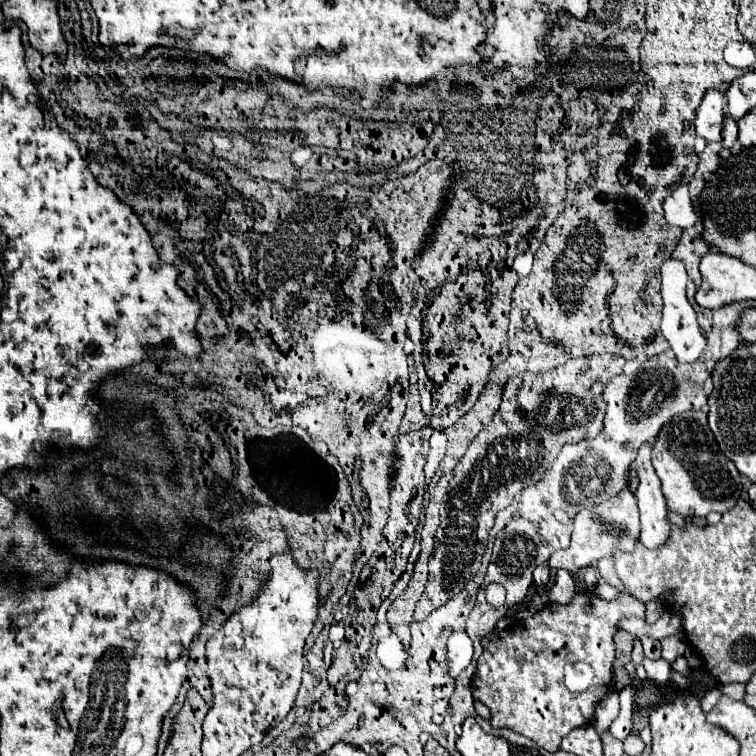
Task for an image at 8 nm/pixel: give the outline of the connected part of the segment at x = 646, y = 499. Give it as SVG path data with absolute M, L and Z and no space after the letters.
M644 443L638 449L634 461L640 485L636 489L638 509L640 509L640 543L648 549L660 547L670 535L670 521L666 519L666 501L660 491L660 479L650 463L652 443Z

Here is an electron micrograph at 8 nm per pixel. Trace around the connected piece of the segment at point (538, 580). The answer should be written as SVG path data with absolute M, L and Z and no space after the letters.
M546 563L538 565L538 567L534 569L534 585L536 585L536 587L544 587L544 585L548 583L548 579L550 579L550 569L548 569L548 565L546 565Z

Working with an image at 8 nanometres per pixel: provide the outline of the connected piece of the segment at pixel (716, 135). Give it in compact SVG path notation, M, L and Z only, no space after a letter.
M708 89L704 93L704 99L700 101L700 107L696 109L696 135L700 135L706 141L720 141L722 131L722 119L724 119L724 95L720 91Z

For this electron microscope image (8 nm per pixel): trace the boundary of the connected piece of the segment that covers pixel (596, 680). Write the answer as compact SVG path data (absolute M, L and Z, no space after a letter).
M576 593L568 605L548 605L538 611L522 629L504 631L502 639L492 635L484 643L484 655L478 659L478 669L472 681L472 695L490 709L492 727L508 727L552 753L572 729L590 725L598 701L612 687L612 637L620 629L624 617L644 617L644 603L628 593L620 593L614 601L600 599L596 593Z

